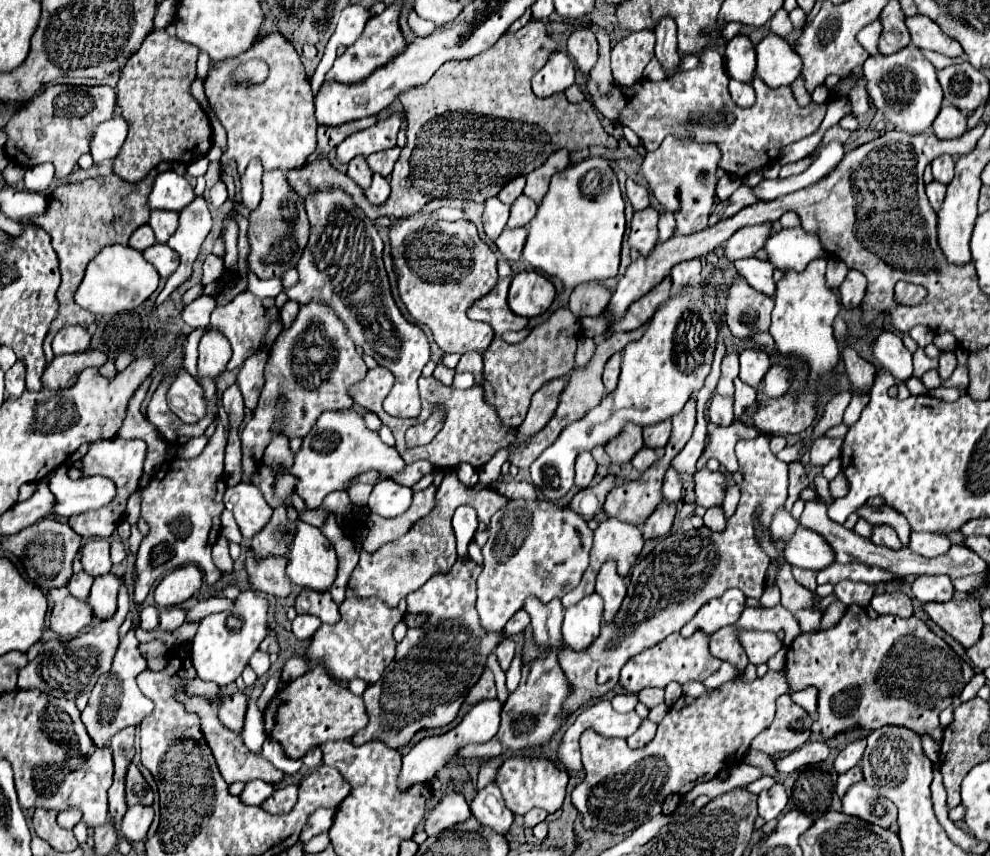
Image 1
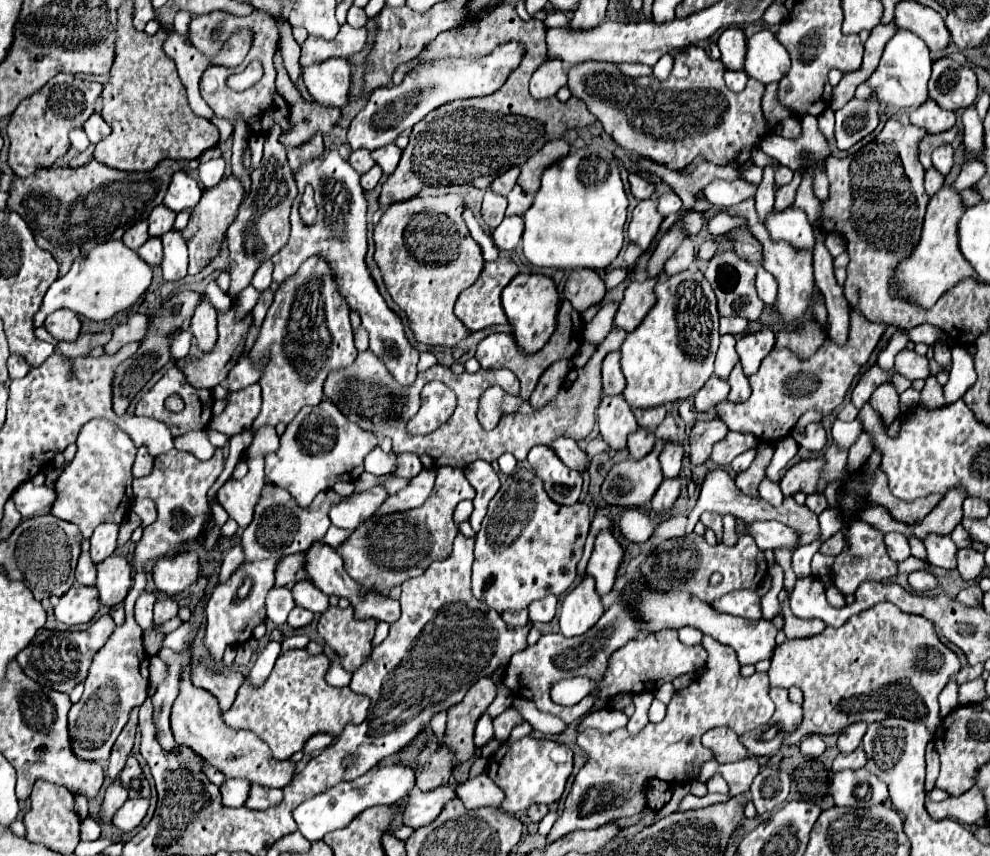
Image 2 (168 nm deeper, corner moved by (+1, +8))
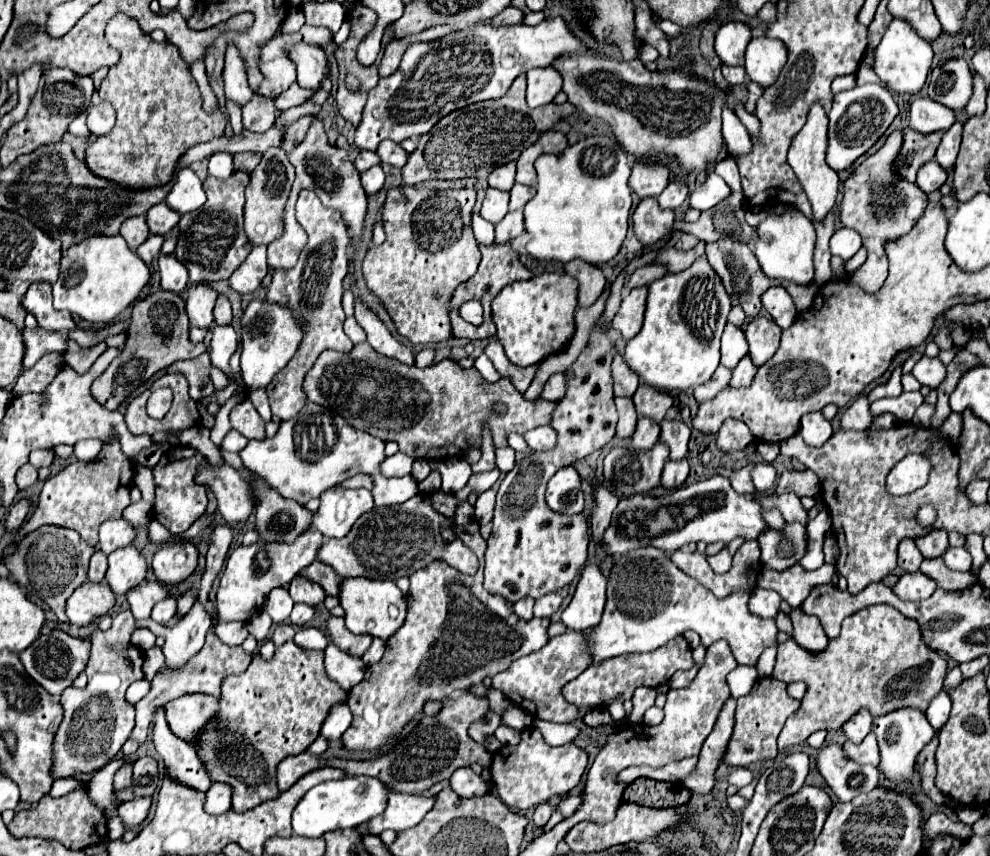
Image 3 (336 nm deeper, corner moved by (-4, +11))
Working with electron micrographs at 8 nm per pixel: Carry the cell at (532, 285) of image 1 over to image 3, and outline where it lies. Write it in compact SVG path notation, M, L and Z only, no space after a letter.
M539 274L531 280L513 282L503 288L493 300L493 320L507 358L517 366L531 366L559 352L575 332L575 310L577 282L567 274Z

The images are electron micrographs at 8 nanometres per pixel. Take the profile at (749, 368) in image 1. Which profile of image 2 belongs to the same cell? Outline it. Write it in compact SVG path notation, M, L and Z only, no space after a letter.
M770 329L748 333L742 339L738 339L736 351L740 355L740 363L748 377L758 371L762 359L772 351L774 343L776 343L776 335Z

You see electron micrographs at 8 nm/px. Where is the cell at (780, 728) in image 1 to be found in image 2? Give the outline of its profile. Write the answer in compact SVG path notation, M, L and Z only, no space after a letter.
M772 687L770 697L776 705L772 719L764 727L740 735L740 743L746 747L748 755L760 757L776 753L782 745L782 739L790 735L790 731L794 731L794 727L798 727L798 723L802 721L802 707L788 699L786 689Z

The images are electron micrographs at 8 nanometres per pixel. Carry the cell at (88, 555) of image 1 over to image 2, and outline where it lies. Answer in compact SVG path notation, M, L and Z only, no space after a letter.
M102 523L94 529L90 537L90 555L94 563L110 557L118 547L118 525L116 523Z

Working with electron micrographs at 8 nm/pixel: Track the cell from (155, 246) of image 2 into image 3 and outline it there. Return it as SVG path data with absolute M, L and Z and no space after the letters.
M149 236L149 240L137 248L137 254L143 258L145 264L151 264L153 258L159 256L161 246L163 246L163 240L165 240L163 236Z

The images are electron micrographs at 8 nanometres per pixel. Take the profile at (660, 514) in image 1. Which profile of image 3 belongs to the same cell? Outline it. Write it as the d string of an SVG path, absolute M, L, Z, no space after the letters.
M667 460L665 468L663 468L663 476L661 476L661 486L665 490L681 488L685 484L687 476L689 476L689 464L687 464L687 460L679 460L679 462Z

